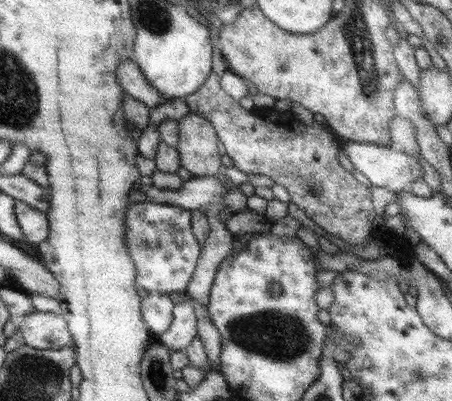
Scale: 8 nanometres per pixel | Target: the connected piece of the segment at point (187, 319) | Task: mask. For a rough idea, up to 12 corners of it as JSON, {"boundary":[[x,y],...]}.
{"boundary":[[186,295],[174,306],[171,326],[157,339],[185,351],[198,336],[194,304]]}

